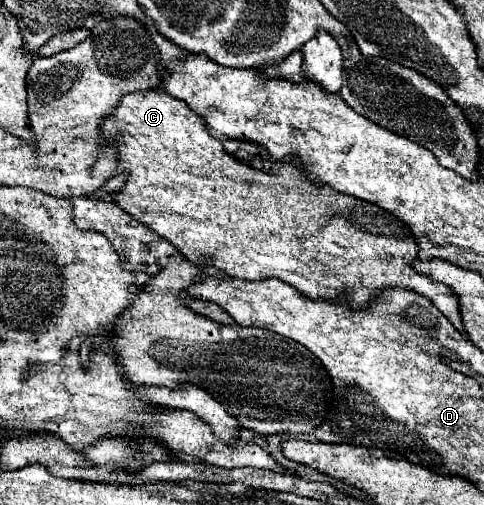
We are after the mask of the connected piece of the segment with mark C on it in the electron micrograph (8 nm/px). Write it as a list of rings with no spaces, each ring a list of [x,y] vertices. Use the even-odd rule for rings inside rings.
[[[163,89],[123,95],[113,115],[103,119],[101,135],[113,139],[119,163],[117,171],[127,173],[121,191],[111,195],[113,201],[125,213],[171,241],[189,261],[213,265],[229,277],[247,281],[277,277],[313,301],[341,299],[353,309],[367,309],[381,291],[403,287],[429,299],[457,331],[467,335],[457,295],[445,283],[437,283],[429,275],[415,271],[413,263],[419,259],[417,239],[389,211],[331,187],[311,183],[303,165],[297,163],[285,163],[279,173],[271,175],[237,161],[237,157],[227,155],[219,139],[209,135],[205,121],[197,113]]]

